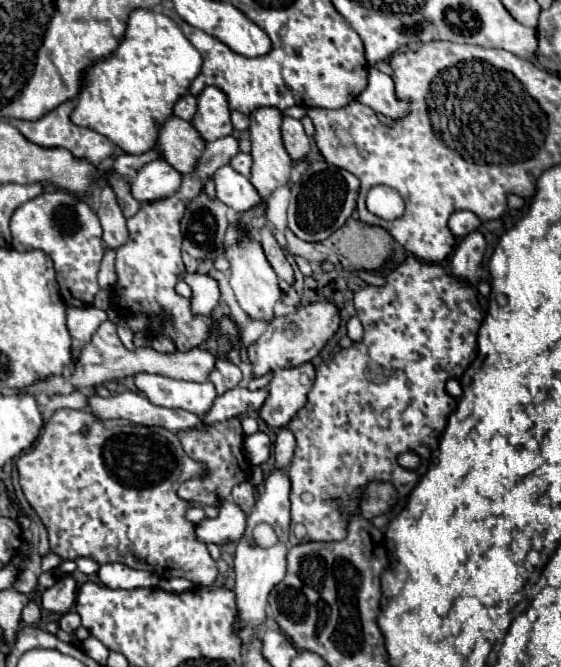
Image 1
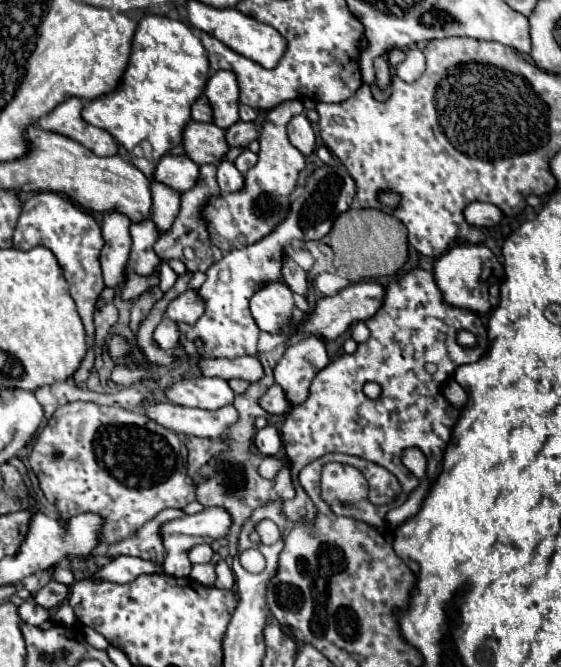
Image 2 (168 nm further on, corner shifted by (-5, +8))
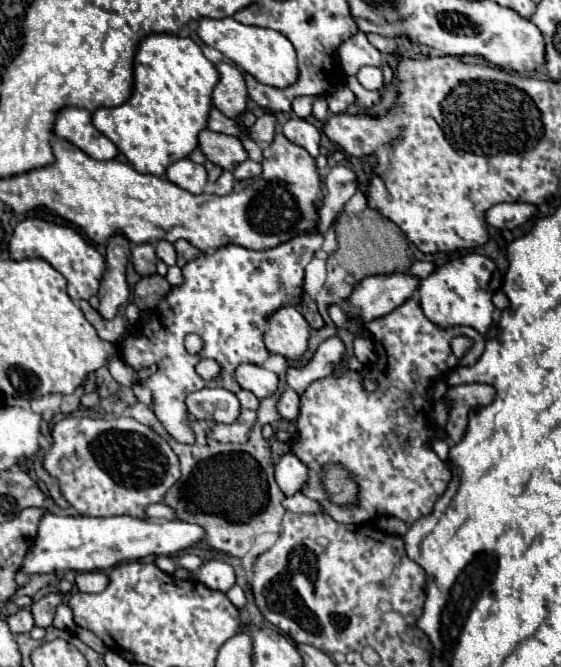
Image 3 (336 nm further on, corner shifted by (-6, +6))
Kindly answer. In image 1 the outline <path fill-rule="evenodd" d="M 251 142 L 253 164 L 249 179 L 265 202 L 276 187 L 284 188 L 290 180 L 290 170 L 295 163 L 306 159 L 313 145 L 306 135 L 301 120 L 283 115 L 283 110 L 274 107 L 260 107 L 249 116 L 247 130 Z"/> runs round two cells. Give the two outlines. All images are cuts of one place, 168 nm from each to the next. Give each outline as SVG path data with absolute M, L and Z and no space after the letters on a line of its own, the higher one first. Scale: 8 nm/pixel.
M260 107L249 116L248 134L251 142L253 164L249 179L265 202L271 194L276 193L276 187L284 188L290 180L290 170L293 165L292 158L288 155L283 145L281 136L281 123L283 123L283 110L274 107Z
M283 117L281 136L284 148L292 158L293 164L306 159L313 143L312 139L306 135L301 120L293 117Z

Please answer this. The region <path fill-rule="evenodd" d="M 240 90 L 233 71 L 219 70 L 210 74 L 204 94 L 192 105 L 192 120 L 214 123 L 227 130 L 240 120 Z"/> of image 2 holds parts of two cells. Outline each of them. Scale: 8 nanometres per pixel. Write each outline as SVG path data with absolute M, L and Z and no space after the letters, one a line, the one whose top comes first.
M219 70L210 74L204 95L211 104L214 125L227 130L240 120L240 90L233 71Z
M201 94L192 105L192 120L201 123L214 123L214 115L209 99Z

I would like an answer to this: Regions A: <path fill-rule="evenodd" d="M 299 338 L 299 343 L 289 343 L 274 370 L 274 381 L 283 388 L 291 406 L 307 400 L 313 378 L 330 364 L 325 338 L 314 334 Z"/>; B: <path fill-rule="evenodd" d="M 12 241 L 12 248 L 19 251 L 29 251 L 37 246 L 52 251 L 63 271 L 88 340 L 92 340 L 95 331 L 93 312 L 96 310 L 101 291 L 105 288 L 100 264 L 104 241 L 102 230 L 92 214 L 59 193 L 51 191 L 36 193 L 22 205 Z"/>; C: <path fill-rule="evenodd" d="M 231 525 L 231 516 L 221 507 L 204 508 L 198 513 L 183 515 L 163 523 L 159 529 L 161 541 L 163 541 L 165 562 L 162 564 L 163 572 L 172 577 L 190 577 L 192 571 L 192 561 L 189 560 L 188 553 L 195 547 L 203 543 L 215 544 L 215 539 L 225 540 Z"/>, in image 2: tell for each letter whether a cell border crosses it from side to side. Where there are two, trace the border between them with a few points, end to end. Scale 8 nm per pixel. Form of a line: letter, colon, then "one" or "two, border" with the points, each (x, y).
A: one
B: one
C: one

